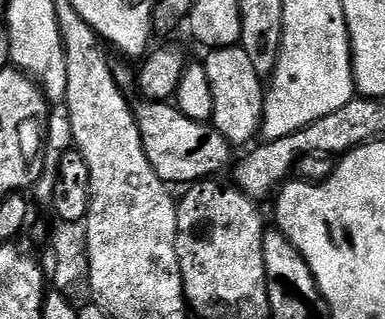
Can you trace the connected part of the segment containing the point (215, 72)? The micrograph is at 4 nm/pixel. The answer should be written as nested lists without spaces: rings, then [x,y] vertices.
[[[242,46],[219,47],[211,50],[204,62],[208,81],[212,85],[212,109],[214,117],[212,125],[223,135],[231,145],[246,143],[253,135],[257,136],[262,129],[262,114],[264,113],[263,76],[256,73],[248,53]]]

